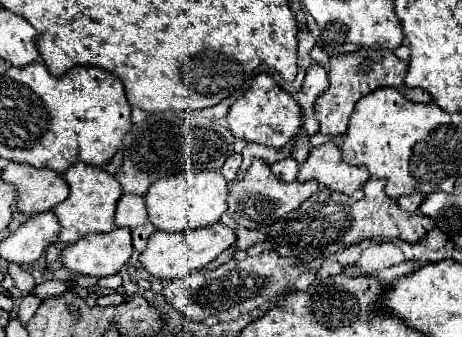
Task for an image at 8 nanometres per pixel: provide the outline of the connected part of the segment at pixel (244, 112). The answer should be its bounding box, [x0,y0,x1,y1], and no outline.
[227,74,303,148]

